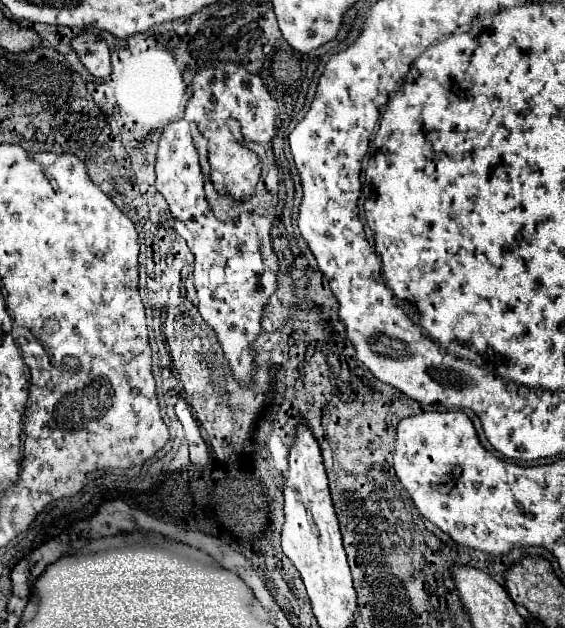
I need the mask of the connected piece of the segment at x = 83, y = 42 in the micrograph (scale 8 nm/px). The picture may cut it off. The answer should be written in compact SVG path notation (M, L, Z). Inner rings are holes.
M82 33L76 39L72 39L72 49L84 63L84 67L100 79L106 79L110 75L110 53L108 45L102 37L96 37L92 33Z

